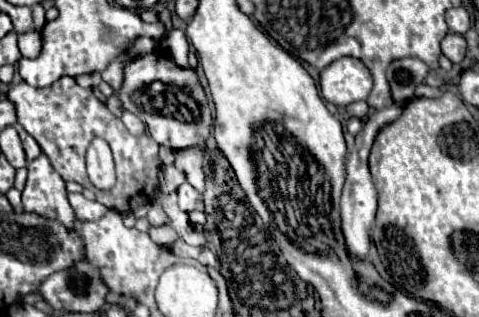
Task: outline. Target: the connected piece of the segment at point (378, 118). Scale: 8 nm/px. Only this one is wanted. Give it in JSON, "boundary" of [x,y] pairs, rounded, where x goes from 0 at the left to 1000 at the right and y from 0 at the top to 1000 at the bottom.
{"boundary":[[[823,322],[810,341],[785,347],[760,385],[760,404],[743,423],[743,461],[731,479],[727,511],[722,511],[727,555],[722,555],[722,580],[718,580],[718,599],[714,599],[714,644],[710,644],[714,738],[718,738],[718,763],[722,763],[727,801],[739,820],[752,820],[752,826],[764,820],[764,808],[768,808],[768,782],[772,782],[772,744],[768,744],[768,732],[772,732],[772,713],[777,713],[781,681],[785,681],[785,593],[777,580],[777,555],[772,555],[772,536],[768,536],[768,486],[772,486],[781,429],[793,416],[793,404],[802,404],[806,391],[814,391],[818,379],[827,379],[835,366],[835,347],[839,347],[839,322]]]}

